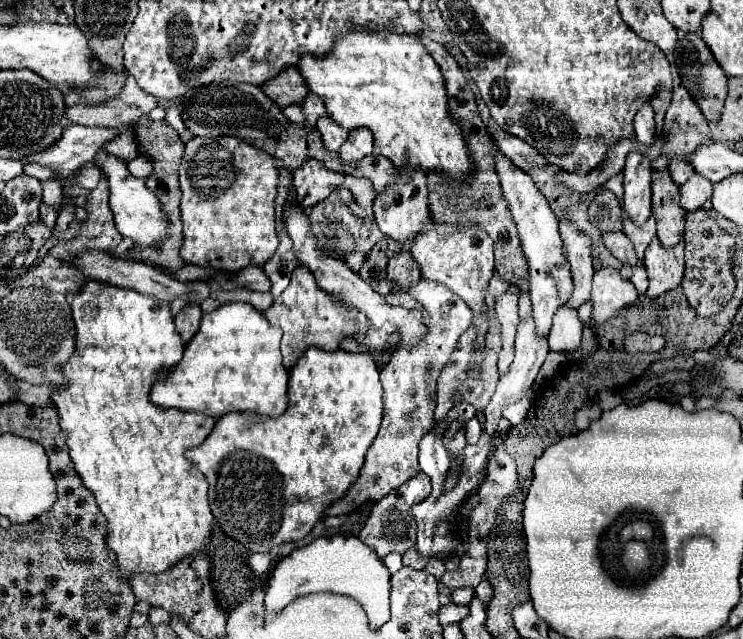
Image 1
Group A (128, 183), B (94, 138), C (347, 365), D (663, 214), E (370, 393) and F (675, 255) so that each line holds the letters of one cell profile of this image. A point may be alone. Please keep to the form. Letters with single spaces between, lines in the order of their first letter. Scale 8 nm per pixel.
A
B
C E
D
F

